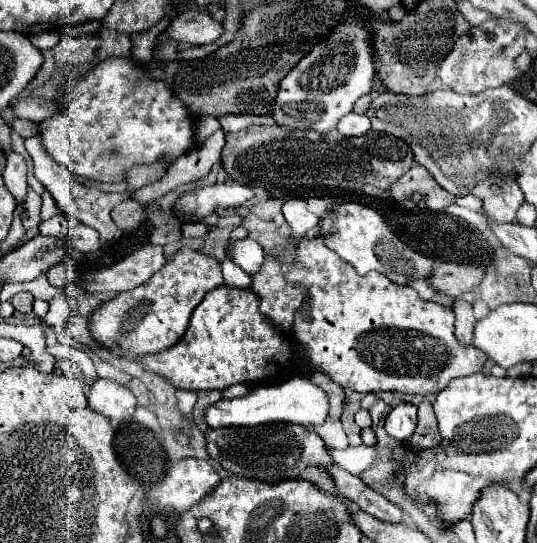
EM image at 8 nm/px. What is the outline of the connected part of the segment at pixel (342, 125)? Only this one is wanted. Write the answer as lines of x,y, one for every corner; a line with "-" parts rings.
348,113
338,123
338,131
344,137
358,137
358,135
364,135
368,129
370,129
370,119
366,115

